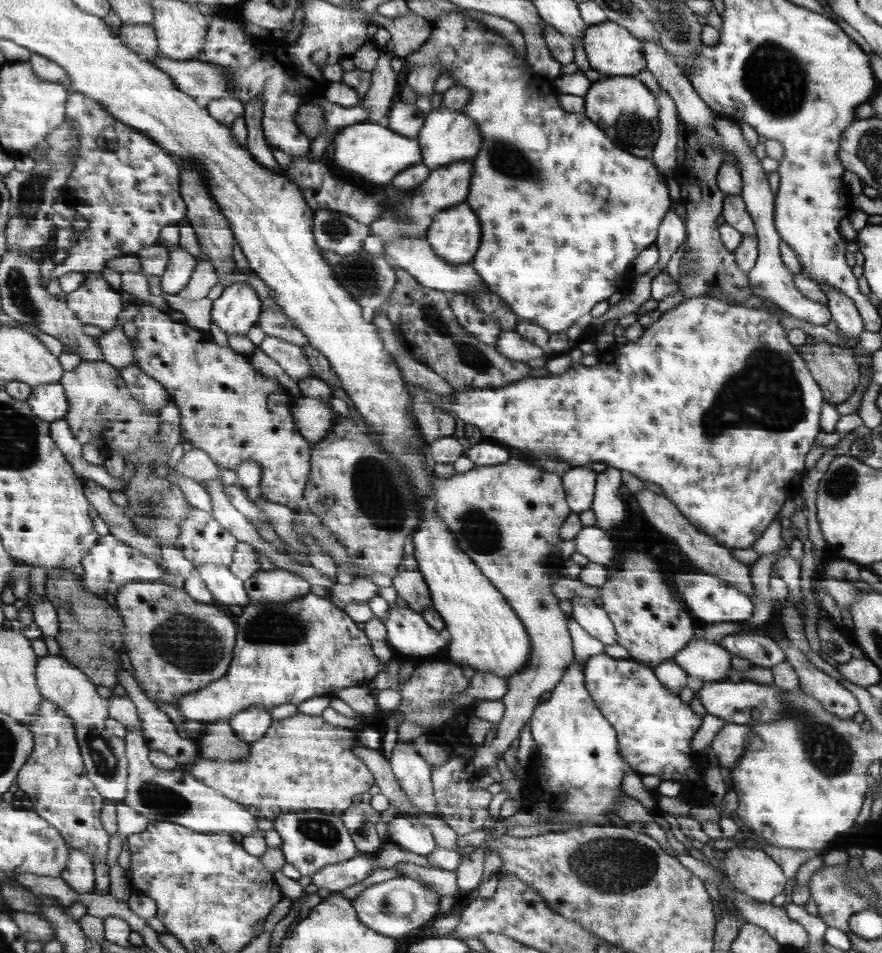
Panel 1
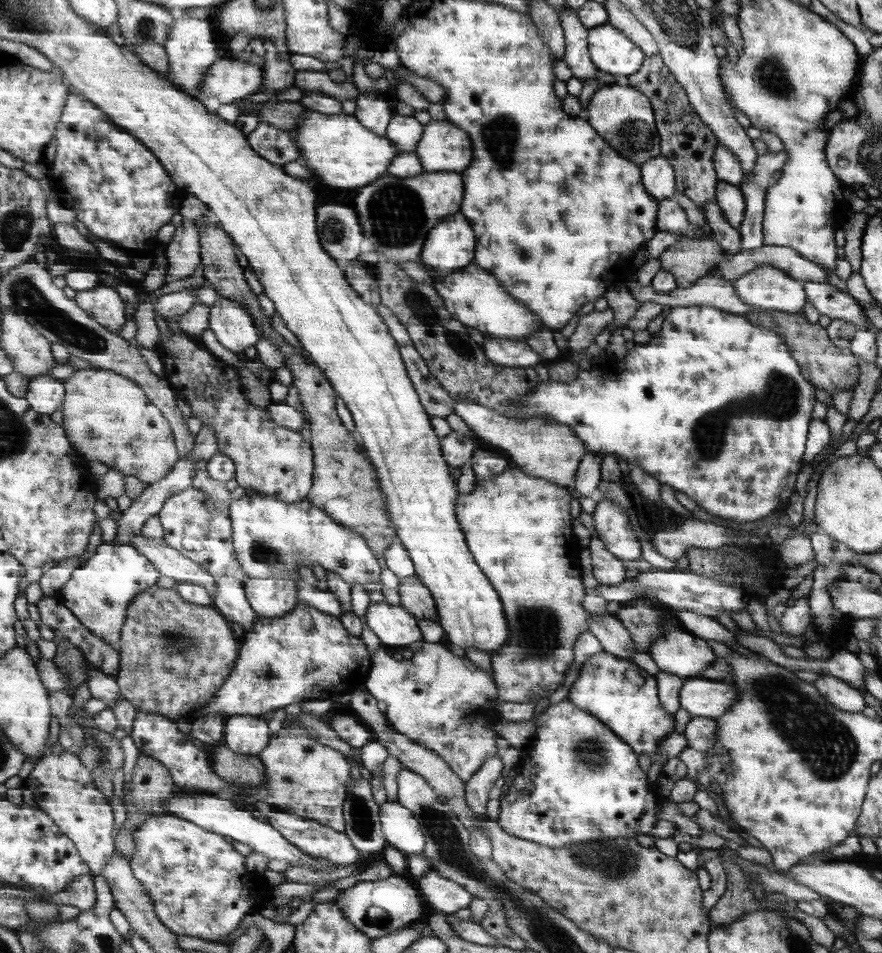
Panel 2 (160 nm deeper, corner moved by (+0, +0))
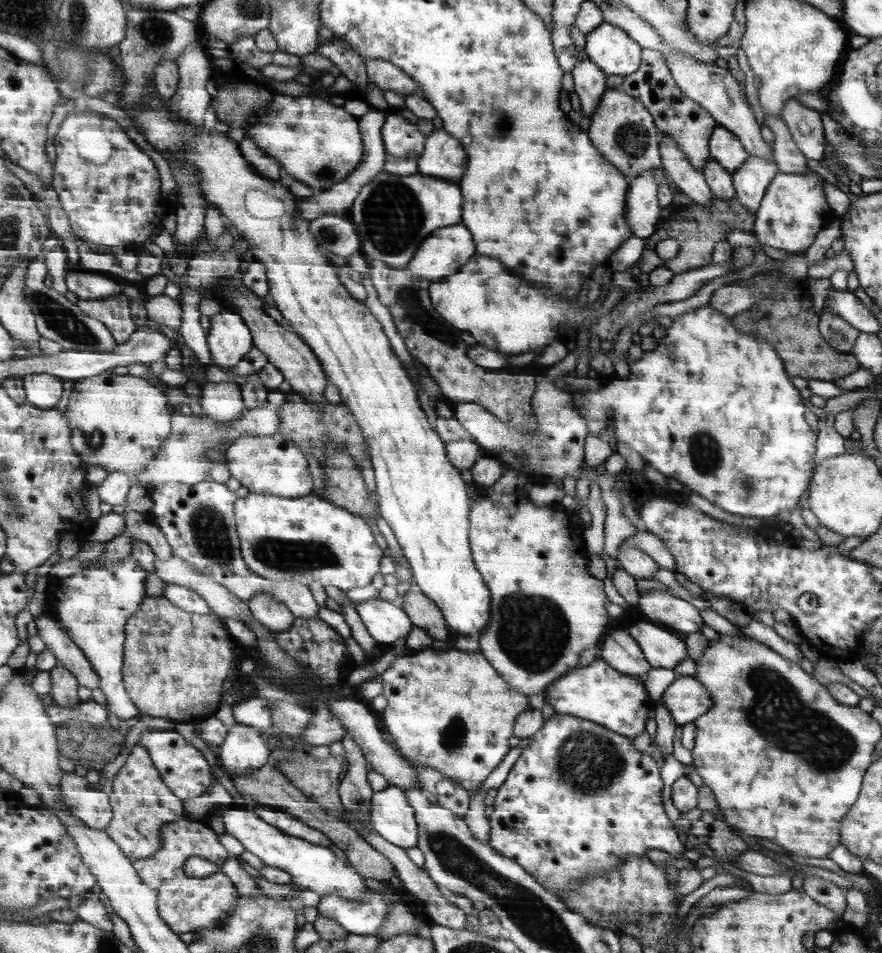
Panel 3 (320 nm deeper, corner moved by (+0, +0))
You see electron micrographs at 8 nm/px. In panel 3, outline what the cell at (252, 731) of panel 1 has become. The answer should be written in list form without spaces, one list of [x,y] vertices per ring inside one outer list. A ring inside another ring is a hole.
[[[239,723],[229,730],[229,736],[218,747],[218,754],[221,768],[233,775],[251,775],[273,764],[269,743],[261,731]]]

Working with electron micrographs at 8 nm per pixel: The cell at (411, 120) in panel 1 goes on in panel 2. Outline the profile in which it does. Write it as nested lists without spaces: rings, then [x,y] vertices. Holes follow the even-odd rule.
[[[393,114],[386,126],[384,137],[401,153],[411,153],[416,148],[424,127],[413,116]]]

